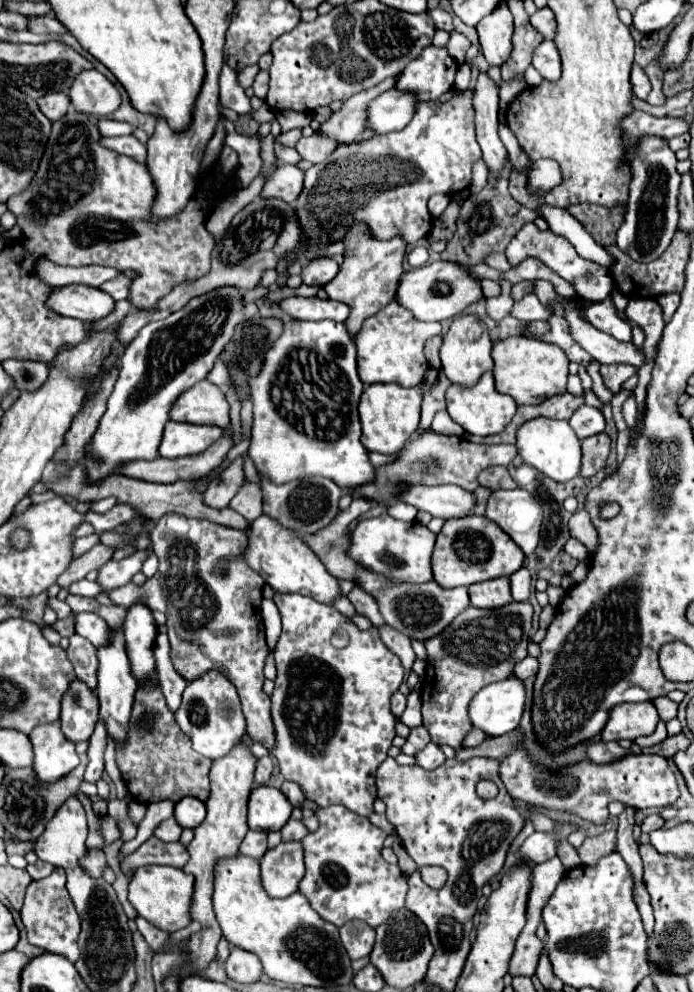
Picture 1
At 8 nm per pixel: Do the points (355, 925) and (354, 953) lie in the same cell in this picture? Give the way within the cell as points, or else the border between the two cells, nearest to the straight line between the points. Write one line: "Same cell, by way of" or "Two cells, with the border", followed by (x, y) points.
Same cell, by way of (355, 939)

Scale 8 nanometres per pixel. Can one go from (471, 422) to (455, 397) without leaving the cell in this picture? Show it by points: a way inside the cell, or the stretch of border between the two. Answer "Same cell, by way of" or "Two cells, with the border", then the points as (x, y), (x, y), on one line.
Same cell, by way of (462, 409)

